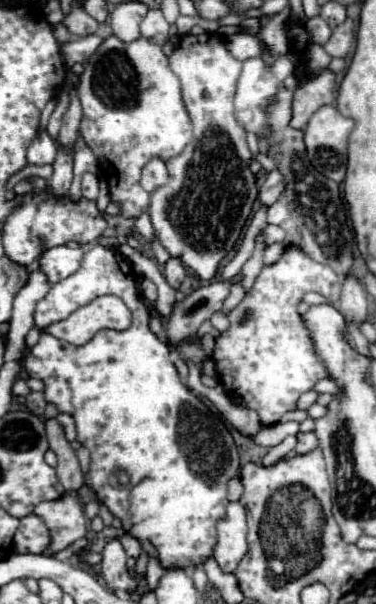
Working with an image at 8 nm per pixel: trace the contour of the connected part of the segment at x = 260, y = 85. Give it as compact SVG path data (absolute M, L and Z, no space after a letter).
M278 56L276 58L276 64L270 66L270 68L264 66L264 62L260 58L250 58L250 60L244 62L242 72L240 72L240 78L238 78L238 90L236 90L236 96L234 96L234 110L236 110L236 120L248 132L254 132L256 136L266 134L266 114L264 114L264 108L268 104L268 98L276 92L278 84L290 72L294 72L294 66L292 66L292 62L286 56Z

